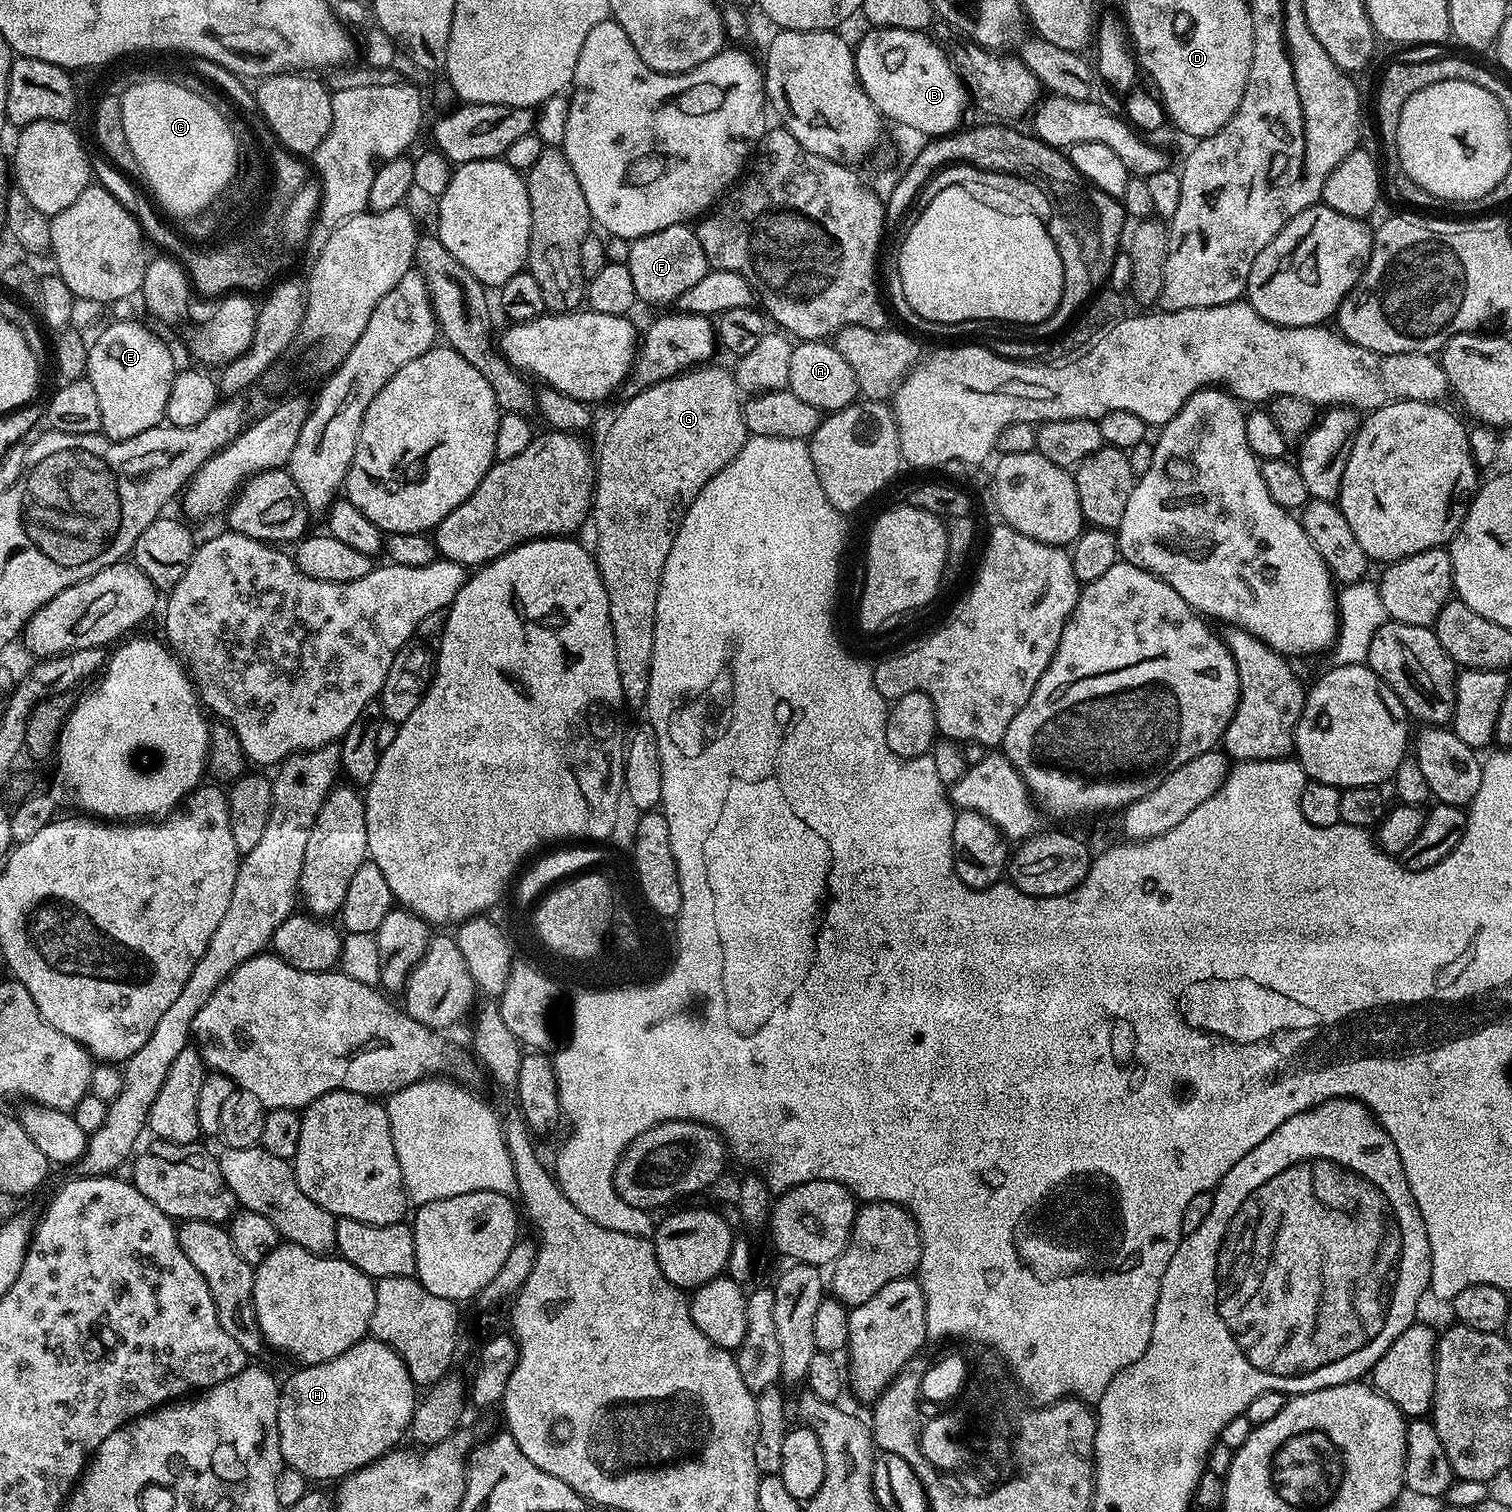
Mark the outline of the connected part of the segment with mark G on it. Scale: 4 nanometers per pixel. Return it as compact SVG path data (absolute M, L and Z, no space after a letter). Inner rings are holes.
M716 362L701 364L695 368L689 368L687 372L679 372L668 380L658 382L654 386L644 388L637 396L629 396L623 401L624 409L612 420L612 425L608 428L608 433L604 436L604 441L600 444L600 456L595 461L596 465L596 487L592 497L591 519L596 519L596 548L594 555L596 565L602 574L602 582L606 586L606 594L610 598L610 622L614 630L614 646L616 647L616 657L618 658L618 676L622 678L622 694L625 705L629 709L645 707L648 698L648 687L650 686L650 662L654 654L654 622L656 621L656 599L658 590L662 582L662 574L666 566L666 554L670 554L670 546L674 546L676 532L684 520L686 510L694 502L696 495L727 466L742 450L744 443L748 441L750 435L746 422L744 421L744 405L742 403L742 393L736 384L736 377L731 371L719 368Z

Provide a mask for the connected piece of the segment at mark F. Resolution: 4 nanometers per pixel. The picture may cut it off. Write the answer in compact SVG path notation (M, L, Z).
M688 224L666 226L666 230L658 230L633 240L627 266L630 278L634 278L637 301L668 305L685 290L690 290L690 286L696 285L710 270L700 240Z

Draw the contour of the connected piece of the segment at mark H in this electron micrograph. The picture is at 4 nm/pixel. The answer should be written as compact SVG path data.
M365 1338L350 1346L350 1350L338 1354L338 1358L330 1358L330 1362L300 1366L295 1370L297 1372L288 1381L280 1384L280 1458L287 1467L298 1470L309 1481L339 1482L351 1472L393 1451L403 1441L400 1439L405 1439L412 1411L418 1403L418 1385L410 1378L402 1358L381 1340Z

